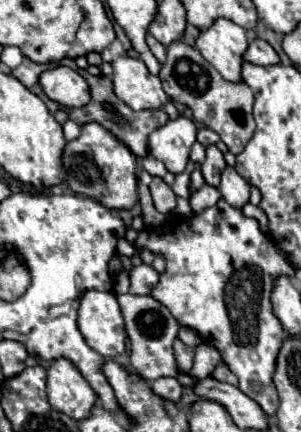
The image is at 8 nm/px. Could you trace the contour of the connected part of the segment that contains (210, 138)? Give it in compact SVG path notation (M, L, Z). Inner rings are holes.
M201 128L201 130L197 130L197 142L201 142L205 148L211 146L211 144L215 144L217 140L219 140L217 132L213 132L213 130L209 130L209 128Z

